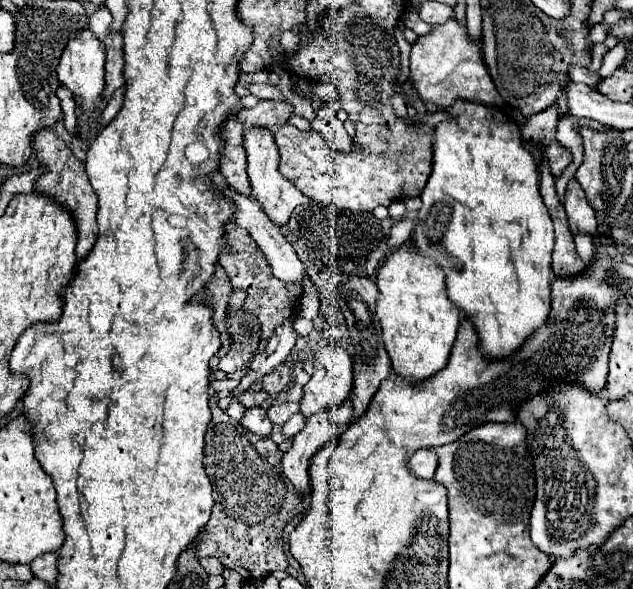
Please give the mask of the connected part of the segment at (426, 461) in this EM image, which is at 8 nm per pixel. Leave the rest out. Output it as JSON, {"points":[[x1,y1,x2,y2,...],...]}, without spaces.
{"points":[[432,448,418,450,418,452,412,454,408,466,412,468,412,472,414,472,418,478,434,478,434,474,436,474,436,466,438,466,436,452,434,452]]}

